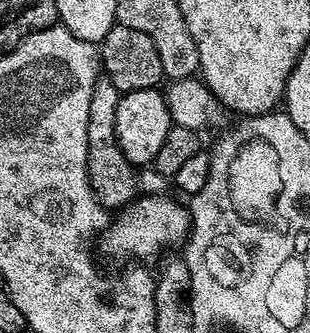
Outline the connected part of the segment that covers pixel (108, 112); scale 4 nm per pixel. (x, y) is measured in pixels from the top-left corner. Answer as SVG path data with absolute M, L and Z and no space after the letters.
M107 77L99 78L92 93L92 105L88 107L88 171L90 184L98 195L98 201L107 209L121 209L133 203L138 191L135 168L126 160L116 137L116 105L120 92Z

